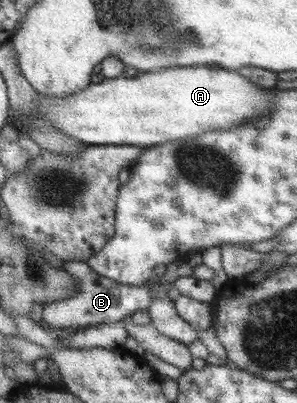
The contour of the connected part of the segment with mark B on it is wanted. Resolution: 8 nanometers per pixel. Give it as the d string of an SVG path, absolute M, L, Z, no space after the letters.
M64 260L63 268L66 269L79 284L79 290L70 298L64 298L46 304L43 309L43 322L45 327L53 330L52 336L58 339L56 332L60 328L80 328L99 325L100 323L113 323L131 318L136 310L147 309L151 301L151 290L147 283L140 286L120 284L105 276L98 275L86 261Z

